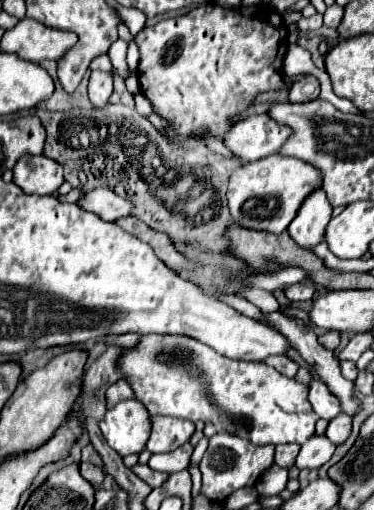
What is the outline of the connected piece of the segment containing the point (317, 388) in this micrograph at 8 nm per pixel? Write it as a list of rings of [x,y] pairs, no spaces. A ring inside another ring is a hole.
[[[313,380],[309,384],[309,402],[313,410],[319,414],[319,418],[325,420],[333,420],[337,414],[343,412],[339,410],[339,398],[335,398],[335,394],[327,390],[327,384],[319,380]]]

